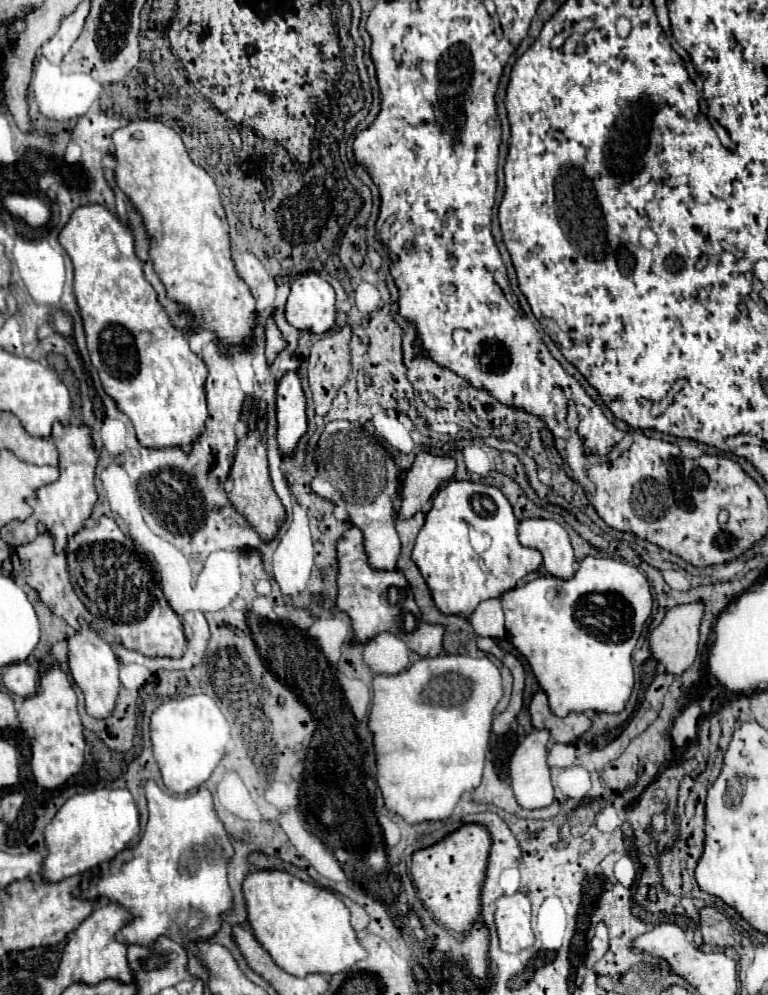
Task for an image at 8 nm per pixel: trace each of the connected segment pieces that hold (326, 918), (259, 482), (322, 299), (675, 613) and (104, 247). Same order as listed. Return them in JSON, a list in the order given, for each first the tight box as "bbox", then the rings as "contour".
[{"bbox":[244,871,368,977],"contour":[[[252,871],[244,881],[248,921],[256,941],[272,955],[274,963],[290,975],[320,973],[332,977],[346,973],[368,953],[350,925],[350,911],[334,891],[304,883],[284,871]]]},{"bbox":[230,429,286,539],"contour":[[[250,429],[248,435],[238,441],[238,453],[230,469],[230,479],[232,479],[230,501],[236,507],[236,511],[242,513],[252,523],[252,527],[260,533],[262,539],[272,539],[286,521],[286,511],[272,487],[272,479],[268,471],[268,449],[264,441],[264,433],[260,429]]]},{"bbox":[286,273,336,333],"contour":[[[316,273],[300,275],[292,283],[286,303],[286,319],[298,331],[326,333],[336,323],[336,297],[328,281]]]},{"bbox":[650,603,704,675],"contour":[[[688,603],[688,605],[676,605],[672,607],[664,621],[650,633],[650,647],[652,657],[658,659],[668,673],[682,675],[696,659],[698,655],[698,639],[700,639],[700,621],[702,621],[704,605],[702,603]]]},{"bbox":[58,205,208,451],"contour":[[[82,205],[72,213],[58,239],[74,263],[74,295],[80,307],[88,353],[92,365],[100,373],[104,391],[116,401],[118,409],[130,417],[140,445],[152,449],[182,447],[184,451],[190,451],[192,443],[204,431],[204,383],[208,369],[204,361],[190,351],[184,331],[172,325],[170,315],[160,305],[154,287],[146,281],[142,261],[136,255],[132,227],[104,205]]]}]

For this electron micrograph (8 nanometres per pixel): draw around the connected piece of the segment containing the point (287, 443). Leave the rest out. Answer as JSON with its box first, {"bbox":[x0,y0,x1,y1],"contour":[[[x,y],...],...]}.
{"bbox":[276,373,308,457],"contour":[[[286,373],[278,383],[276,393],[276,417],[278,417],[278,445],[284,457],[294,457],[296,445],[308,431],[306,397],[300,377]]]}

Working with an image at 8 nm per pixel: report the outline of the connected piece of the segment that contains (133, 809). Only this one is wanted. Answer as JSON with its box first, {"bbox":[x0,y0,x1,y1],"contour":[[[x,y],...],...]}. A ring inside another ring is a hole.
{"bbox":[42,789,142,881],"contour":[[[94,789],[70,797],[44,831],[48,857],[44,859],[42,877],[62,881],[66,877],[90,871],[114,859],[124,847],[142,833],[140,813],[128,789]]]}

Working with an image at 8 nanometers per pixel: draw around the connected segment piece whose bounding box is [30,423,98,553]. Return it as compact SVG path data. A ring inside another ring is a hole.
M54 423L52 439L54 439L58 453L60 453L58 467L60 467L60 481L64 481L64 483L54 481L46 487L40 487L36 493L36 499L30 505L34 507L32 519L46 525L48 533L54 537L56 551L62 553L68 537L72 537L76 531L82 529L84 521L90 517L90 513L98 501L98 493L94 487L98 451L92 447L92 431L88 425L80 425L80 427L66 425L64 427L62 423Z

